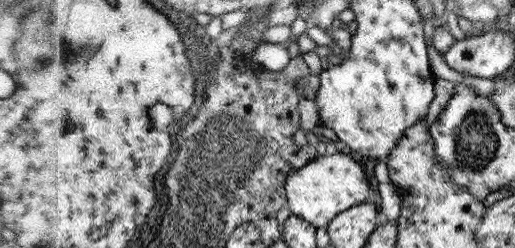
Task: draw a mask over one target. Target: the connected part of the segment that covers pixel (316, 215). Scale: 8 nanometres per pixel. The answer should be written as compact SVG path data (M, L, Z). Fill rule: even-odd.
M347 153L327 154L313 158L311 163L289 177L288 205L294 215L301 216L316 227L327 227L336 215L367 201L369 193L369 181L359 163L347 157Z

